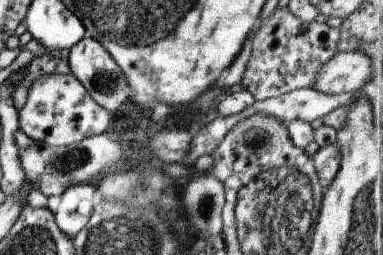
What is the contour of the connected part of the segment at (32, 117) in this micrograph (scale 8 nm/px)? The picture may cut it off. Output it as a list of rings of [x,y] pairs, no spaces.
[[[71,74],[40,75],[34,79],[26,94],[26,101],[17,110],[16,123],[34,143],[62,147],[70,143],[105,133],[110,113],[101,108],[87,93],[82,84]]]

